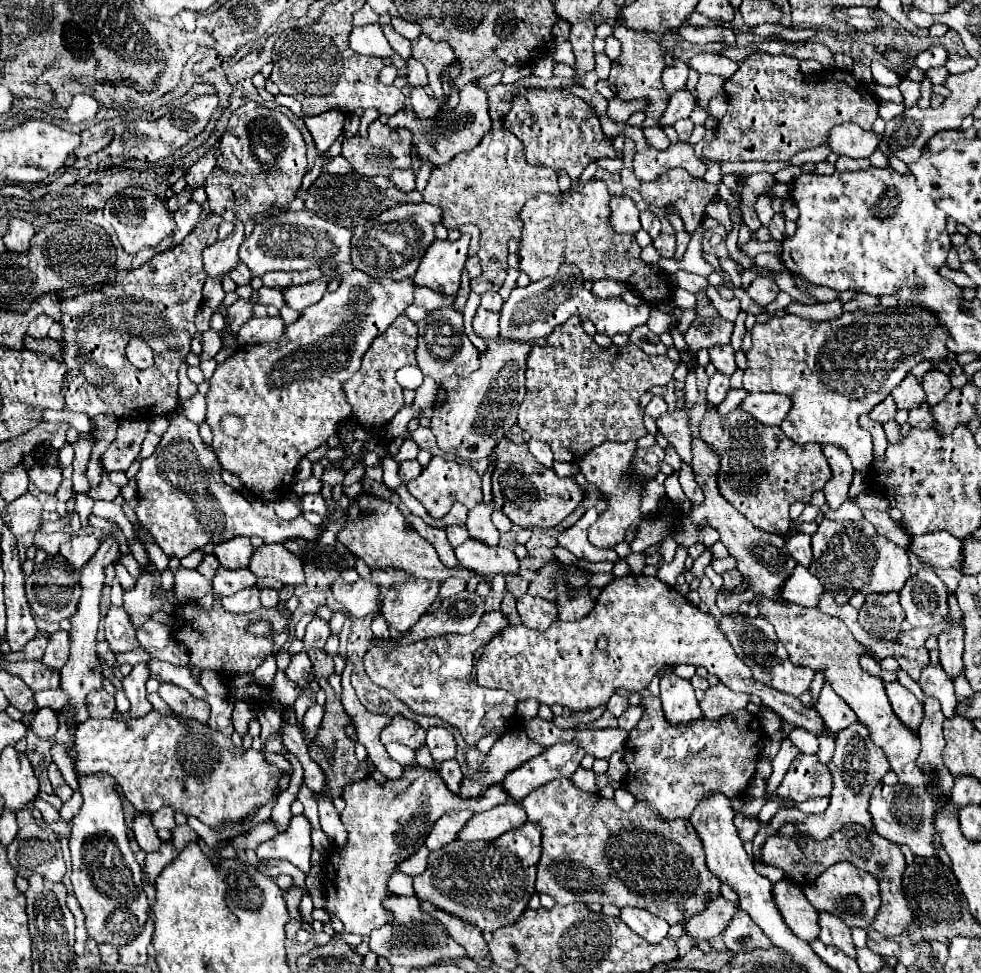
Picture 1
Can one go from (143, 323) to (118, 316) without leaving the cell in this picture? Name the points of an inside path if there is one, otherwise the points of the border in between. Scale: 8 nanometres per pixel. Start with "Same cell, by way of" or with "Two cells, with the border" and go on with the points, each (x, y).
Same cell, by way of (130, 319)

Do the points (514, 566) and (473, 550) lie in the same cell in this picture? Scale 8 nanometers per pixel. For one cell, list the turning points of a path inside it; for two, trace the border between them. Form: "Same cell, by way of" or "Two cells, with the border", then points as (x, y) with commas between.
Same cell, by way of (492, 559)

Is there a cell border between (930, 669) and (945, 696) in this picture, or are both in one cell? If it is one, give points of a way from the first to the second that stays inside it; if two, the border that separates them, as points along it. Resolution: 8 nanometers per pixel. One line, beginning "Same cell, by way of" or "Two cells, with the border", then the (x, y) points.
Same cell, by way of (938, 685)

